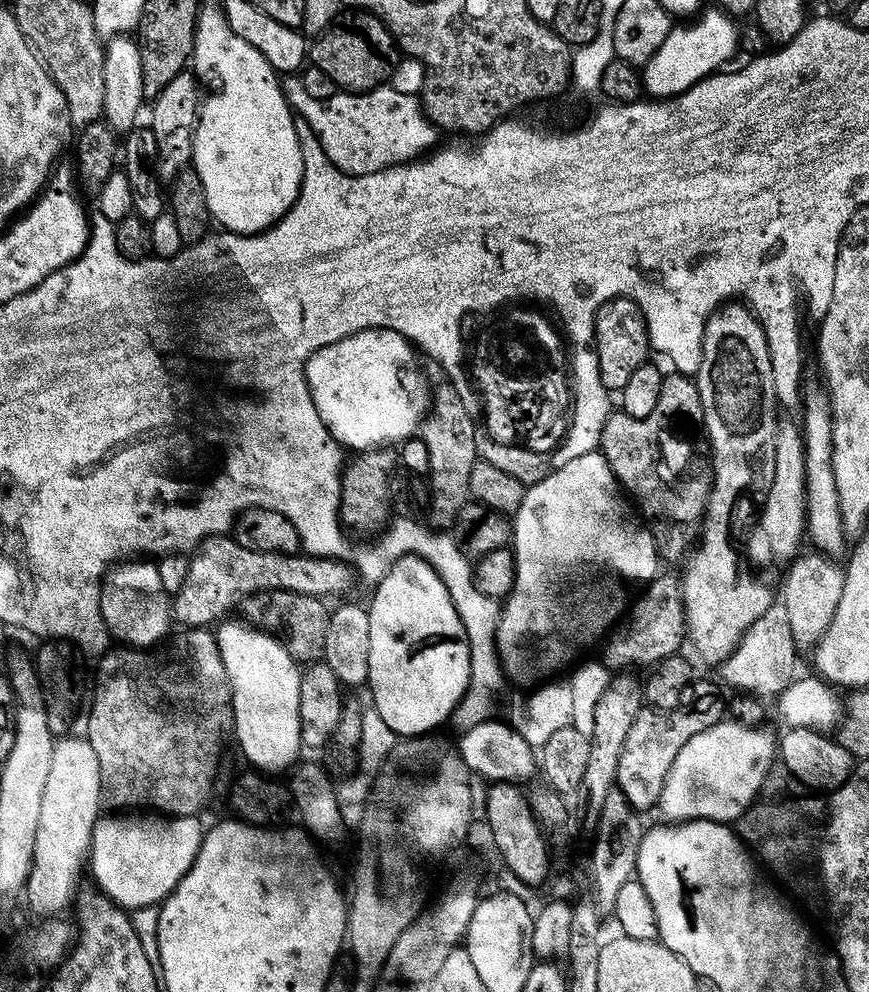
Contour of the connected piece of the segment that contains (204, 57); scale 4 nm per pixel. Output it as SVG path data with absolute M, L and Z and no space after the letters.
M208 3L201 7L200 15L196 18L196 41L192 47L190 64L194 69L196 79L200 81L201 85L206 86L207 91L208 88L212 91L209 96L207 93L203 97L200 115L196 118L196 133L194 134L194 150L192 151L191 162L191 167L195 168L198 178L202 178L202 190L206 190L206 206L210 210L213 221L221 229L229 232L240 232L244 236L265 232L270 225L278 223L292 208L292 204L300 193L300 183L304 177L304 159L298 142L298 134L294 130L294 112L289 107L287 98L283 94L278 73L276 69L270 66L270 62L266 62L266 58L262 58L262 54L258 54L258 50L254 50L254 46L250 46L250 42L242 42L242 38L238 38L238 34L234 34L234 30L230 30L230 26L224 18L223 7L216 5L215 8L214 5Z

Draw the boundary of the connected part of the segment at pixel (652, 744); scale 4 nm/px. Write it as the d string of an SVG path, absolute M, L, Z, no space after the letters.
M693 678L686 686L678 707L662 712L659 708L644 706L630 722L626 740L622 742L614 784L637 813L644 814L647 808L655 809L659 805L666 774L670 774L670 766L674 764L674 758L678 758L678 750L682 750L694 734L702 734L702 730L720 723L725 715L725 701L724 704L720 701L721 685L716 684Z

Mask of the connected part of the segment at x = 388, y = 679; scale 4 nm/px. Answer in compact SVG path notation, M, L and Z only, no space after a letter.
M404 556L401 560L389 567L388 572L380 579L380 583L375 585L372 601L367 601L368 617L370 618L370 658L368 659L368 683L367 687L372 688L372 706L383 720L387 731L396 732L402 738L416 738L427 735L428 732L455 713L457 705L468 690L472 676L472 664L469 662L469 642L465 634L465 626L458 618L458 610L454 610L454 602L450 598L450 590L442 582L442 578L419 556Z

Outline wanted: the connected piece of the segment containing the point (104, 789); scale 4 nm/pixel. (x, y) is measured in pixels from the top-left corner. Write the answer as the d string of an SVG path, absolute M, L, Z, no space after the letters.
M192 644L188 648L188 656L184 652L180 652L176 656L177 664L176 668L180 672L184 672L189 668L192 671L192 676L196 680L172 680L172 668L168 664L155 664L152 660L140 660L141 653L137 651L137 649L131 646L116 646L111 650L104 652L102 656L100 656L98 663L96 665L96 689L92 692L92 709L88 712L88 732L86 732L86 739L90 742L92 746L94 746L94 754L98 754L98 766L100 767L100 802L101 805L105 809L108 810L120 810L116 808L152 808L148 810L155 810L160 814L167 814L170 816L195 816L197 814L203 813L204 803L208 800L208 795L212 792L212 783L216 780L216 771L220 768L220 747L224 744L224 731L229 731L230 728L230 705L232 703L232 687L228 684L228 675L226 674L226 670L224 669L224 664L218 658L212 658L212 660L208 660L208 648L204 644Z

